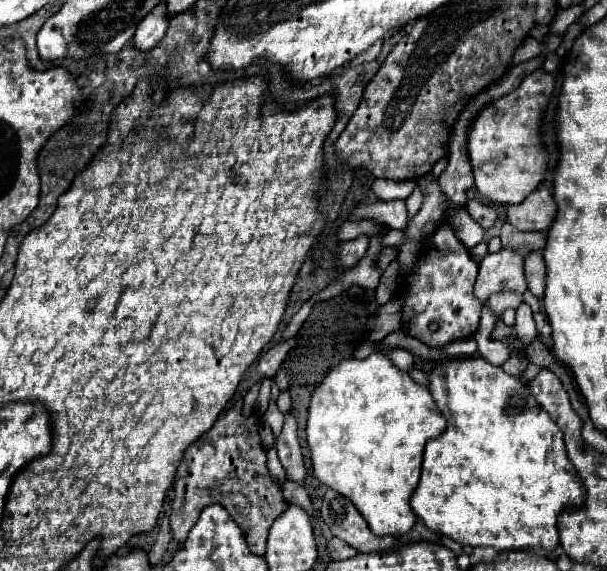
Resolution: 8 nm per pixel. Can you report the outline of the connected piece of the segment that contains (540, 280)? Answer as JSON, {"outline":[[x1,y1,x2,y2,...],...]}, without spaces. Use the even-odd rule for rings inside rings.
{"outline":[[533,251,527,259,525,259,525,277,529,283,529,291,543,299,545,293,545,277,547,277,547,267,545,267,545,259,541,251]]}

